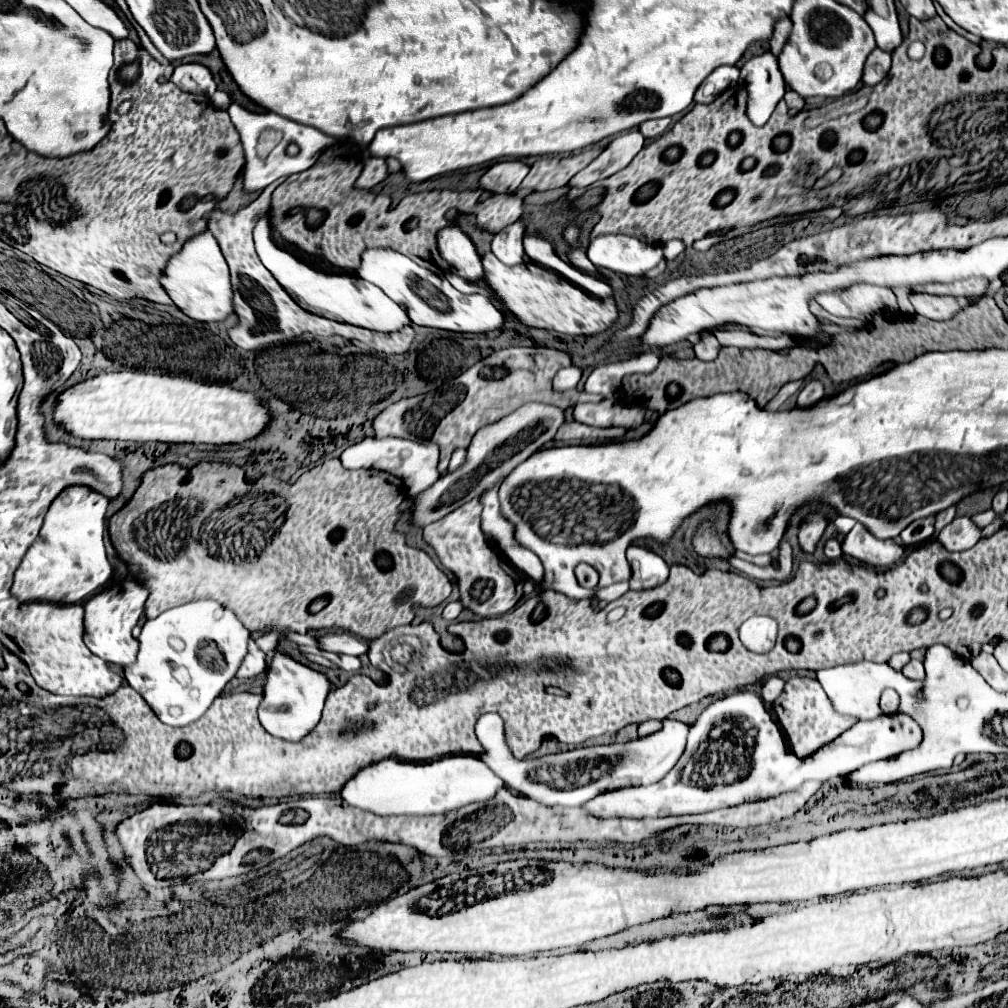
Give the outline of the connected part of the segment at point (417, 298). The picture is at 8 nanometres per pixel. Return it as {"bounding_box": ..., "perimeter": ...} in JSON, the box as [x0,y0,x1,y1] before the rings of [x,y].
{"bounding_box":[356,249,504,333],"perimeter":[[[366,249],[362,253],[362,261],[356,273],[358,277],[380,287],[398,305],[402,305],[408,317],[416,325],[426,325],[426,327],[436,327],[446,331],[488,333],[488,331],[500,329],[504,323],[502,313],[486,295],[480,295],[480,293],[464,295],[456,291],[443,275],[440,277],[432,273],[430,269],[416,265],[406,255],[394,249]]]}

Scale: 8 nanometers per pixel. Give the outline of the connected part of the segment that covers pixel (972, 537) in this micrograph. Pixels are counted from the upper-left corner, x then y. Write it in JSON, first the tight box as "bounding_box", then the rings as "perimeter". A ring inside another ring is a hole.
{"bounding_box":[938,517,982,551],"perimeter":[[[956,517],[938,535],[938,541],[948,551],[966,551],[974,547],[980,539],[982,539],[982,531],[972,523],[970,517]]]}

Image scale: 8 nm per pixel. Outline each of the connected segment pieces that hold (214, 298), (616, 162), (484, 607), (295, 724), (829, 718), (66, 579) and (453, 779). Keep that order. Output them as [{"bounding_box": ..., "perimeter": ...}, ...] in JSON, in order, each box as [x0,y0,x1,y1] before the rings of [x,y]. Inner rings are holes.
[{"bounding_box":[160,231,234,321],"perimeter":[[[210,231],[192,237],[176,255],[170,257],[160,277],[160,283],[164,283],[164,289],[168,297],[174,301],[174,305],[196,321],[224,321],[234,311],[228,265]]]},{"bounding_box":[568,129,646,187],"perimeter":[[[636,129],[618,135],[614,141],[608,143],[608,147],[600,153],[600,157],[596,157],[596,161],[592,161],[586,169],[574,175],[568,185],[586,187],[598,179],[614,175],[616,171],[624,169],[634,159],[634,155],[644,147],[644,143],[646,143],[644,135]]]},{"bounding_box":[424,499,524,617],"perimeter":[[[472,499],[454,513],[424,527],[424,541],[436,551],[440,563],[458,579],[460,601],[480,617],[498,617],[508,613],[522,597],[524,575],[498,551],[494,551],[480,529],[480,499]]]},{"bounding_box":[258,649,330,741],"perimeter":[[[274,649],[272,663],[266,671],[264,699],[258,707],[258,717],[262,727],[274,737],[280,737],[286,741],[300,741],[320,721],[320,713],[328,691],[330,691],[328,675],[314,671],[308,665],[296,663],[290,655],[284,655],[284,651]]]},{"bounding_box":[774,677,856,755],"perimeter":[[[792,677],[786,681],[782,695],[774,701],[774,713],[790,739],[790,745],[796,755],[812,755],[816,749],[826,745],[828,741],[836,739],[848,727],[856,723],[854,717],[846,717],[834,711],[828,697],[824,695],[820,683],[810,677]]]},{"bounding_box":[12,485,114,605],"perimeter":[[[68,485],[52,501],[38,539],[32,543],[14,573],[12,595],[20,603],[52,601],[58,605],[82,603],[82,599],[100,591],[112,581],[114,569],[104,549],[104,517],[108,497],[94,493],[84,485]]]},{"bounding_box":[342,755,504,815],"perimeter":[[[448,755],[430,763],[382,759],[360,769],[342,789],[342,799],[376,815],[440,815],[468,803],[488,801],[504,781],[474,755]]]}]

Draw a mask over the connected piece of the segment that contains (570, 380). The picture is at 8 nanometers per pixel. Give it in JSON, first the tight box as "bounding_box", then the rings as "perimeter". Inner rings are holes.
{"bounding_box":[552,365,582,391],"perimeter":[[[570,365],[570,367],[564,367],[556,373],[556,377],[552,379],[552,387],[556,391],[568,391],[568,389],[576,389],[578,381],[582,377],[582,369],[576,367],[576,365]]]}

